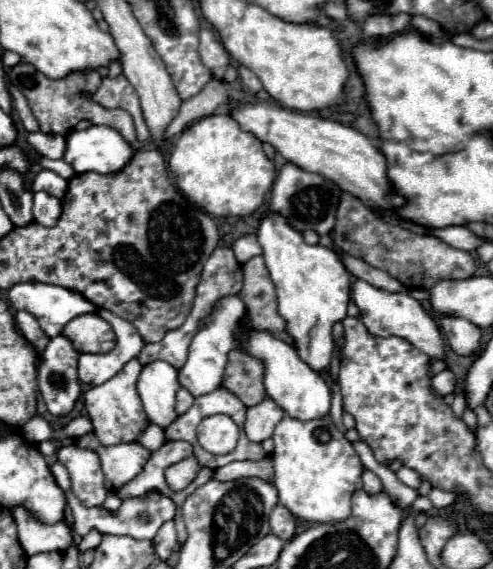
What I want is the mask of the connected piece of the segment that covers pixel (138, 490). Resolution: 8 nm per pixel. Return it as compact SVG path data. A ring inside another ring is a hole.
M162 448L152 452L150 460L146 462L144 470L134 478L130 480L128 484L124 484L116 494L120 500L126 500L126 498L142 498L146 496L148 492L160 492L160 494L166 494L168 498L174 500L176 504L176 530L178 530L178 542L184 544L186 542L186 526L184 526L184 520L182 520L182 504L186 500L186 496L190 496L198 486L206 484L208 480L212 478L212 470L210 468L202 468L202 472L196 476L196 480L182 492L172 492L162 476Z

